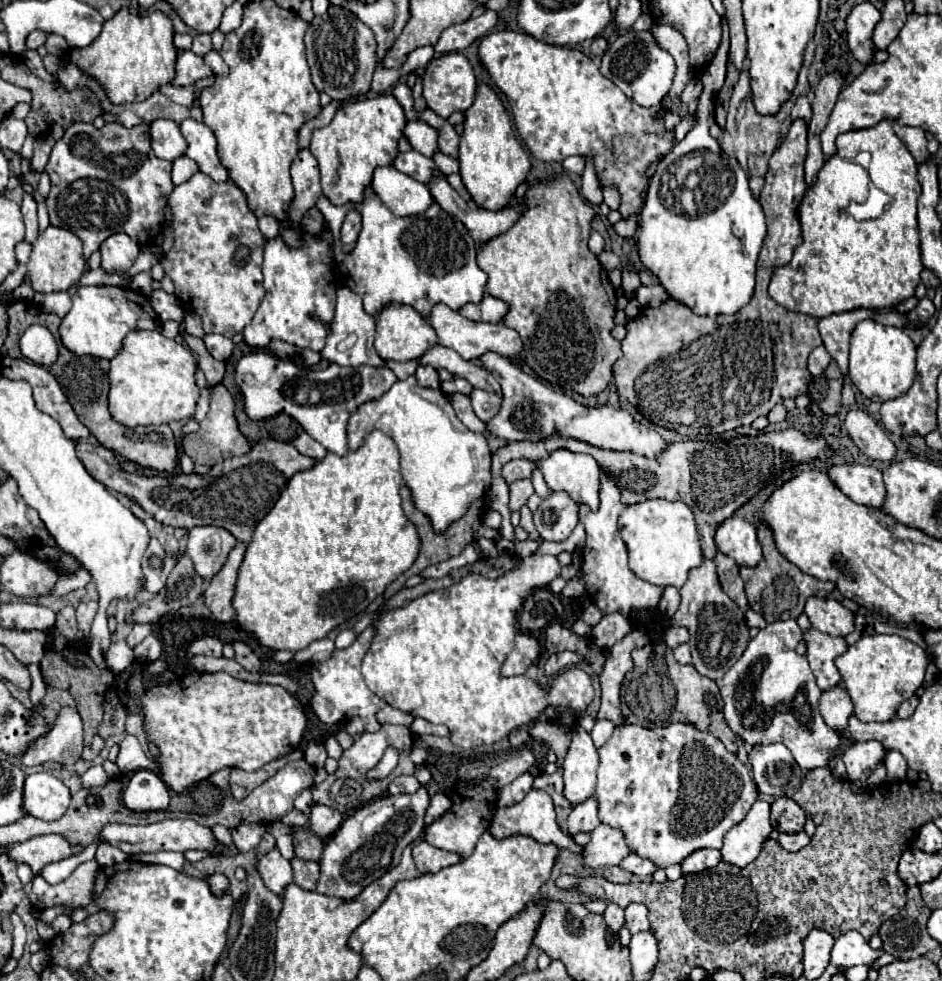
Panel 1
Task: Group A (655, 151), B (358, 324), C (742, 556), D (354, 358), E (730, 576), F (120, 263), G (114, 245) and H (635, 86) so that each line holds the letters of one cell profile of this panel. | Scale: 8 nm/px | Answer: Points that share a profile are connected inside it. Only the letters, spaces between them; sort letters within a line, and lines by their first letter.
A
B D
C
E
F G
H

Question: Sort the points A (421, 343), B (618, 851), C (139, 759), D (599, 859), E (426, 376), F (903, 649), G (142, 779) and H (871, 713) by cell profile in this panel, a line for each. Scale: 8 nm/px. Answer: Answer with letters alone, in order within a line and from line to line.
A
B D
C
E
F H
G

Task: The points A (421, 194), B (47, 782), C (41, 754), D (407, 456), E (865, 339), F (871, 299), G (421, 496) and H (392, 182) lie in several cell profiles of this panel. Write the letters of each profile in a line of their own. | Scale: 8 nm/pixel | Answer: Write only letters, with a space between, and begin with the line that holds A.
A H
B
C
D G
E
F

